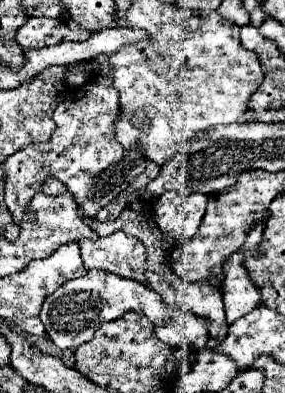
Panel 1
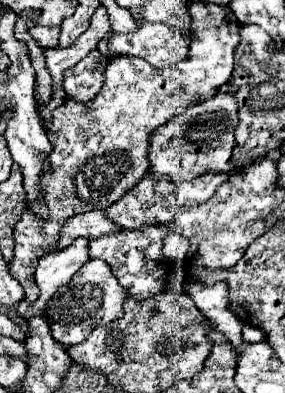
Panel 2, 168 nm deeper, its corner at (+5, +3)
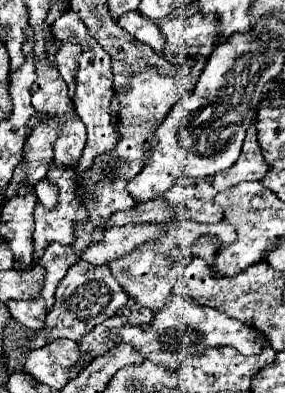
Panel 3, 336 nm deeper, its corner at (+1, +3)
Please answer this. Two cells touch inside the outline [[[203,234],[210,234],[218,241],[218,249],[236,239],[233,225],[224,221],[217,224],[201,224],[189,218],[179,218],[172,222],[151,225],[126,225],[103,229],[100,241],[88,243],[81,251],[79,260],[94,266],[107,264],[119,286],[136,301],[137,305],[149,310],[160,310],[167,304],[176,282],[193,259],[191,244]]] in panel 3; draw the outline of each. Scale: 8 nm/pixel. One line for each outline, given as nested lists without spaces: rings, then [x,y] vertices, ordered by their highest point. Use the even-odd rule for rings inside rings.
[[[186,217],[179,218],[169,222],[167,231],[159,234],[157,238],[135,246],[128,254],[110,260],[107,266],[125,294],[136,301],[137,305],[149,310],[160,310],[167,304],[176,282],[193,259],[191,244],[203,234],[213,235],[218,241],[218,249],[229,245],[237,237],[233,225],[224,221],[217,224],[201,224]]]
[[[158,223],[104,228],[101,240],[88,243],[81,251],[79,260],[85,260],[94,266],[107,264],[110,260],[128,254],[135,246],[157,238],[167,231],[167,225]]]

